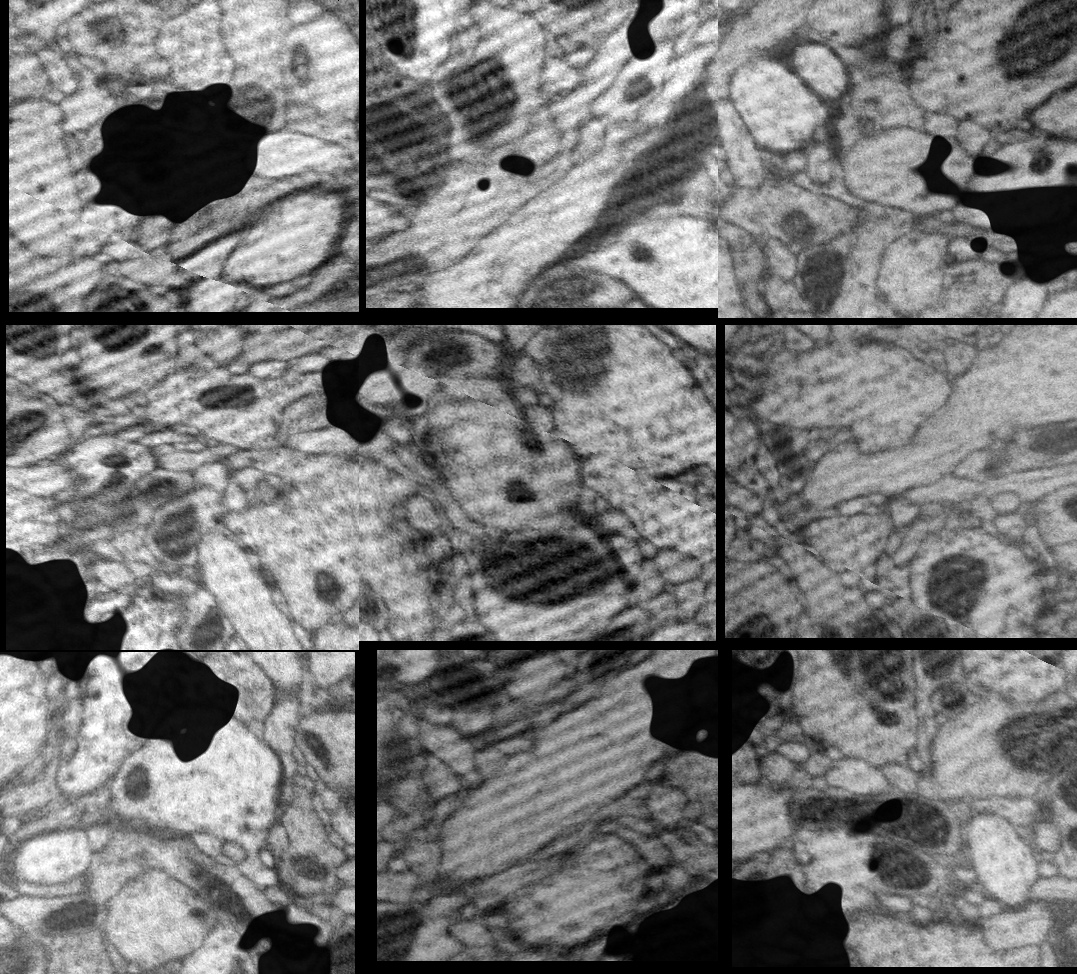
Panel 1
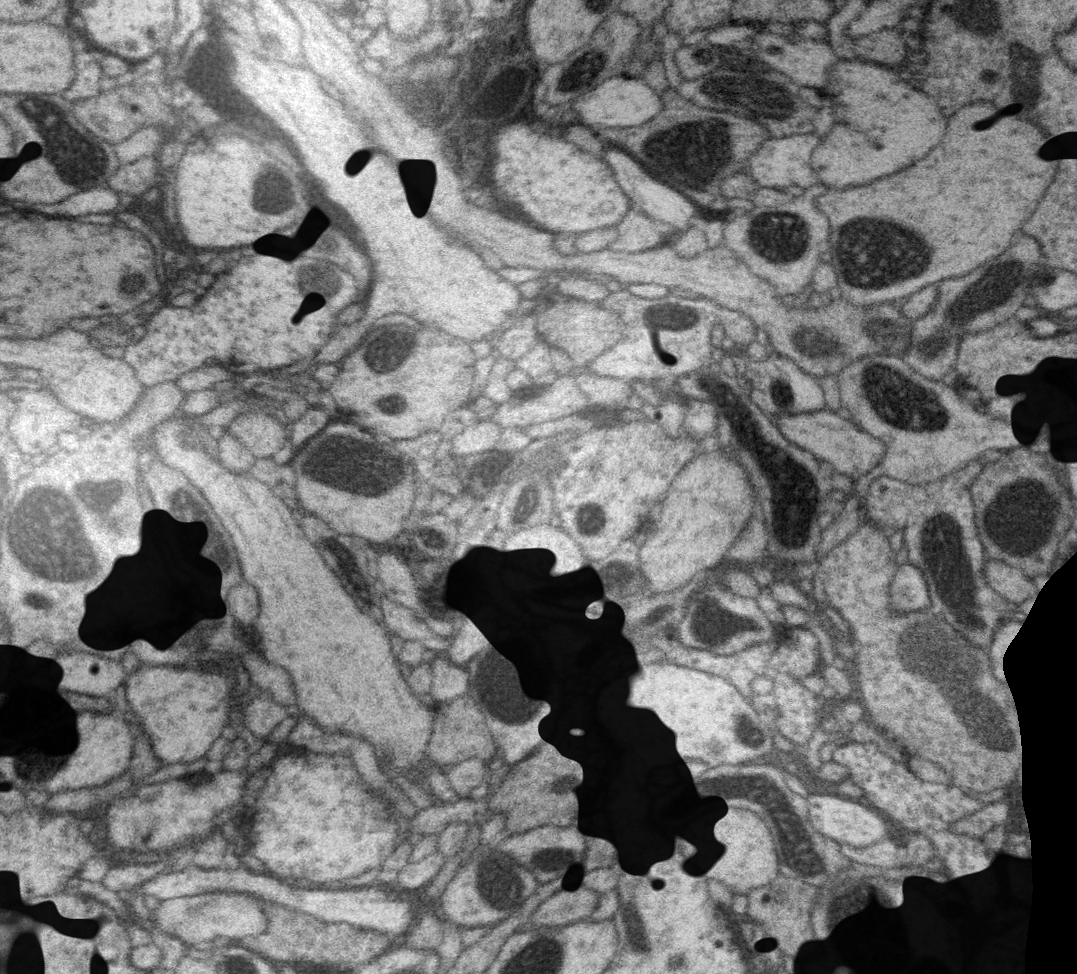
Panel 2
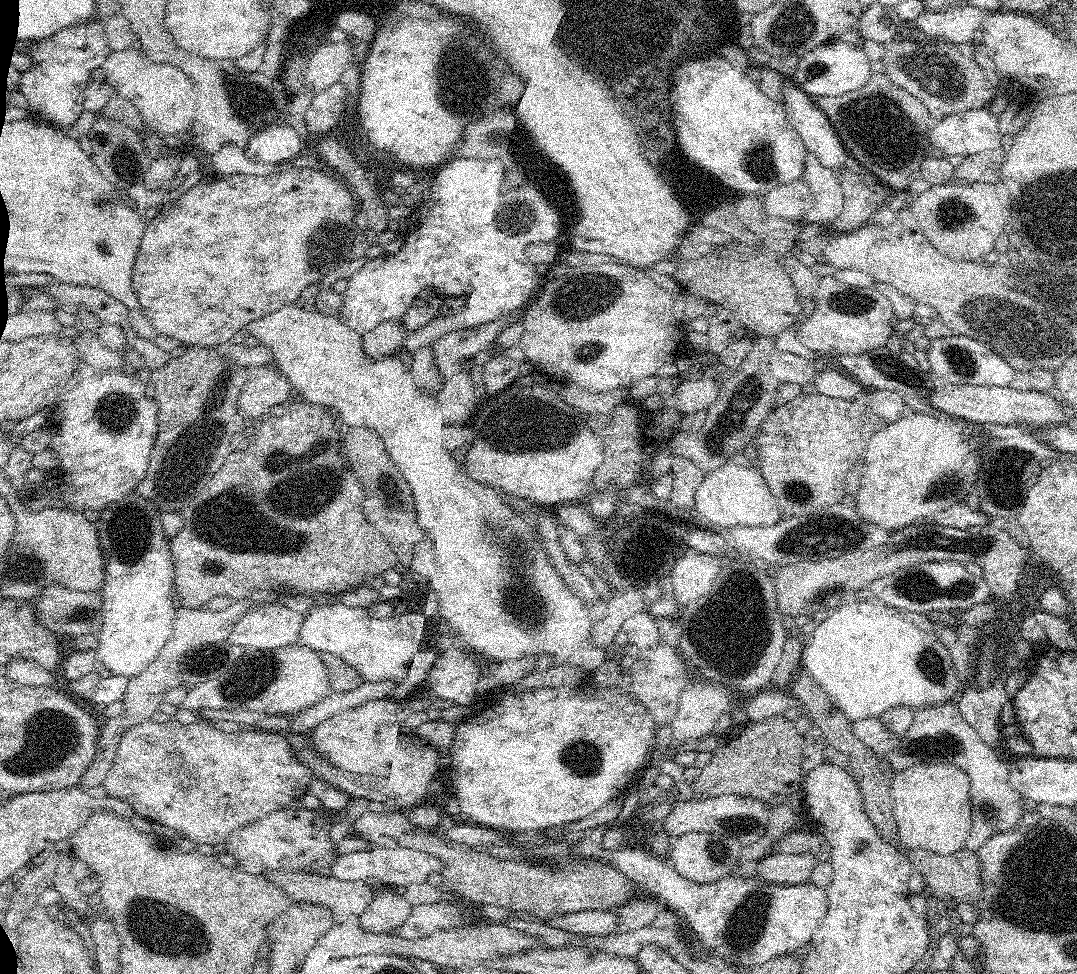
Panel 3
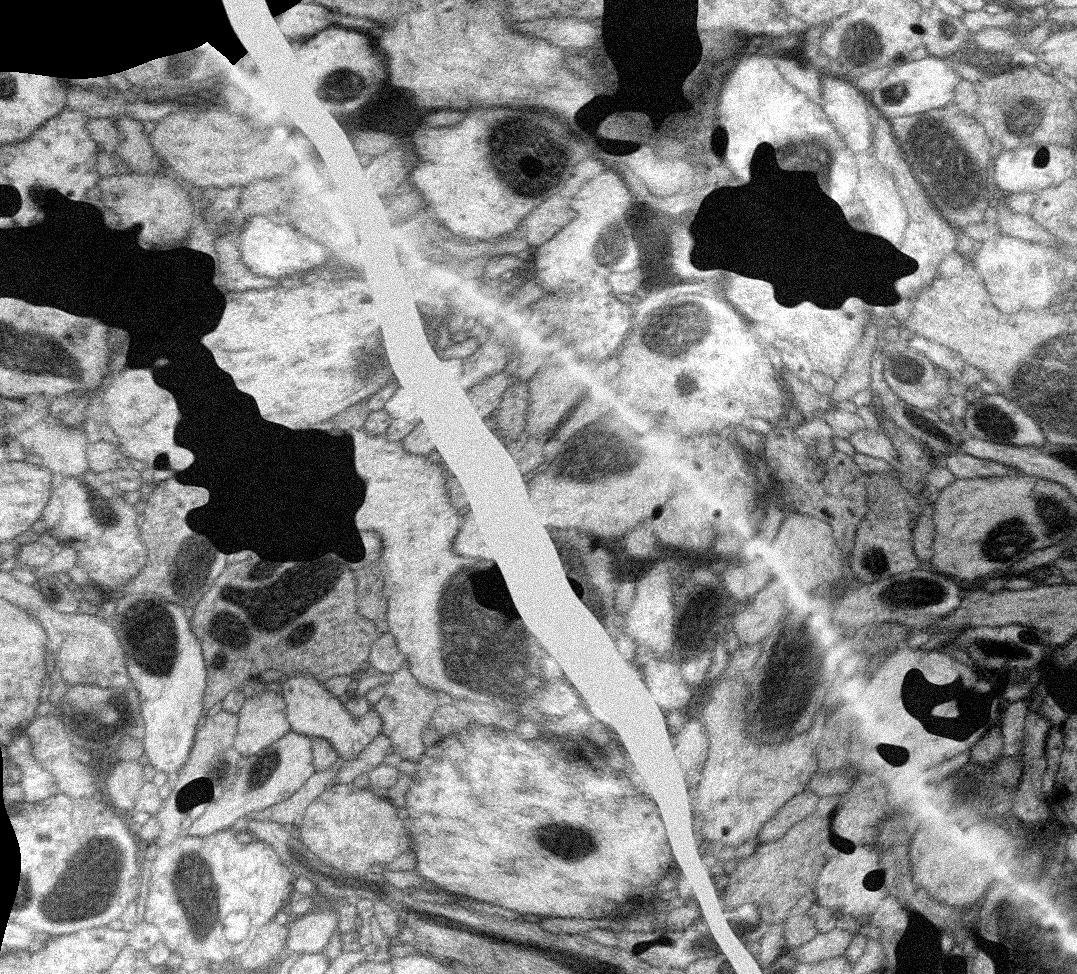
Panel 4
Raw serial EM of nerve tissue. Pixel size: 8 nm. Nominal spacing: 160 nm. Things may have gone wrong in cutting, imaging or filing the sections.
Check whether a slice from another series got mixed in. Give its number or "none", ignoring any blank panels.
none

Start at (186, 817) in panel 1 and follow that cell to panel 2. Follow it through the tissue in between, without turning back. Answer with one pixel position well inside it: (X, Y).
(676, 961)

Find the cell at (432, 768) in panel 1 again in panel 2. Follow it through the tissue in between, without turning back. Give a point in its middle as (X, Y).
(447, 680)

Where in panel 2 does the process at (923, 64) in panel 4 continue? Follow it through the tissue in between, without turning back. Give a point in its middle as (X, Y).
(622, 103)

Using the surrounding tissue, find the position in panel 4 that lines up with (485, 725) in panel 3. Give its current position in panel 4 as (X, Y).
(448, 795)

